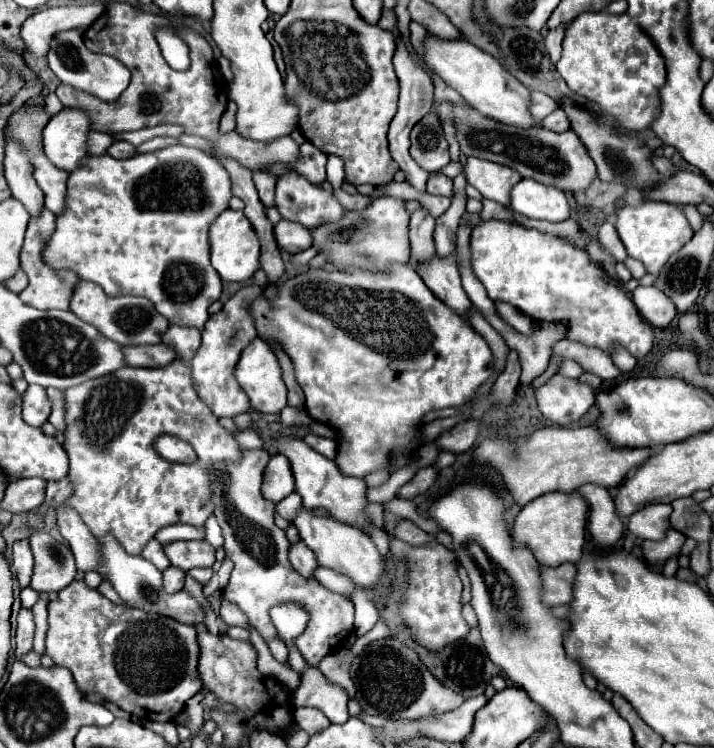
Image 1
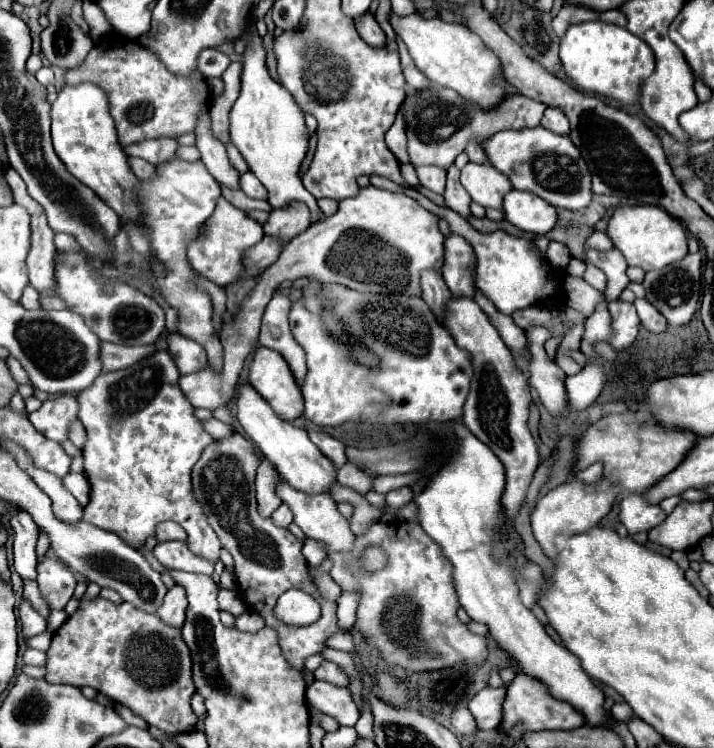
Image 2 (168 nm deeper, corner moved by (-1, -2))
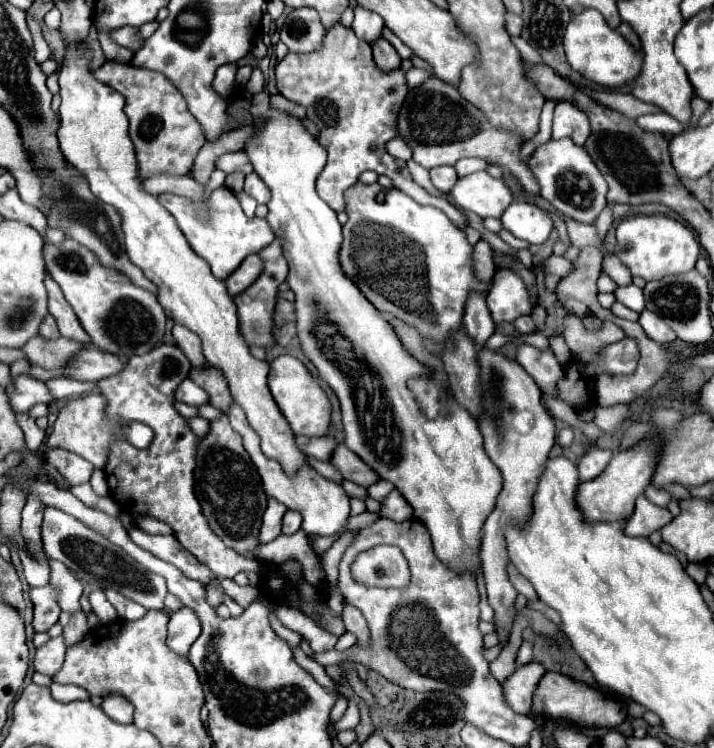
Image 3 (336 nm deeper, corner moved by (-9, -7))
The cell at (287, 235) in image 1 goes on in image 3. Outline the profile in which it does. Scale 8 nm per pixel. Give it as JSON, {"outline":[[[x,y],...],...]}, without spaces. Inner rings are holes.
{"outline":[[[248,255],[242,265],[224,281],[228,293],[234,297],[238,293],[242,293],[246,287],[250,287],[254,283],[254,279],[258,279],[258,275],[262,273],[262,259],[258,255]]]}

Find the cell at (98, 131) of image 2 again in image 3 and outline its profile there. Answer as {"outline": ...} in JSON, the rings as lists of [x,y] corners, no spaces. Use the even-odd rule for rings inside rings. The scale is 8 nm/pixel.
{"outline":[[[82,43],[82,47],[78,47],[76,53],[66,57],[60,65],[60,95],[62,95],[60,123],[62,123],[62,127],[58,129],[58,141],[60,141],[60,149],[66,157],[66,161],[84,173],[84,177],[90,183],[92,193],[98,199],[102,199],[104,203],[118,209],[118,213],[122,215],[122,231],[126,235],[126,253],[128,253],[130,261],[136,267],[140,267],[142,273],[158,287],[158,293],[156,293],[158,303],[162,305],[162,309],[170,317],[174,317],[174,323],[188,327],[190,331],[194,331],[202,339],[202,349],[204,349],[208,363],[224,373],[224,377],[230,385],[230,391],[232,391],[232,399],[244,409],[250,427],[260,437],[262,453],[266,457],[276,459],[284,467],[286,473],[298,471],[302,465],[308,465],[308,461],[306,461],[306,455],[302,455],[302,451],[298,451],[298,447],[294,447],[294,435],[292,435],[284,415],[278,411],[278,405],[274,403],[274,399],[270,395],[268,381],[266,381],[268,363],[258,361],[250,355],[250,349],[246,347],[246,343],[238,331],[238,317],[236,317],[234,301],[228,295],[224,283],[214,279],[210,265],[192,251],[184,233],[178,229],[176,219],[158,203],[158,199],[154,195],[144,191],[142,181],[138,179],[134,145],[128,137],[128,119],[122,111],[124,99],[122,99],[122,95],[118,95],[118,91],[114,91],[112,87],[106,87],[104,83],[100,83],[94,77],[92,69],[90,69],[90,61],[92,61],[90,45]]]}

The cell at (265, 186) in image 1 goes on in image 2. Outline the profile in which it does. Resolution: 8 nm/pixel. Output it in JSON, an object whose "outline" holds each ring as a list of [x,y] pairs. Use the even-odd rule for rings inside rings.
{"outline":[[[252,172],[242,174],[242,192],[248,194],[250,198],[260,198],[260,200],[268,198],[268,190],[264,188],[264,184]]]}

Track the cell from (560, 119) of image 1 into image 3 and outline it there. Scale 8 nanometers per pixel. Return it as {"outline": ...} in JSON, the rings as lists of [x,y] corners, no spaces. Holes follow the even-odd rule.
{"outline":[[[558,101],[554,109],[554,123],[552,123],[552,139],[570,137],[576,145],[584,145],[590,137],[590,121],[588,115],[574,107],[570,101]]]}

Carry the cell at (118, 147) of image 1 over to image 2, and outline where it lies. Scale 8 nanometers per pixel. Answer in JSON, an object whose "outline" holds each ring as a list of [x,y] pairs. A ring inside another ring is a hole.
{"outline":[[[130,156],[128,162],[130,162],[132,172],[134,172],[140,180],[146,180],[146,178],[152,178],[152,176],[154,176],[154,164],[150,164],[150,162],[142,160],[142,158],[136,158],[136,156]]]}

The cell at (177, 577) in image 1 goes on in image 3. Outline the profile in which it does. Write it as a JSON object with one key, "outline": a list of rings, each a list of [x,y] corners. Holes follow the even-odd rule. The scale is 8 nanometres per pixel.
{"outline":[[[182,607],[170,613],[168,623],[168,647],[176,651],[180,657],[188,657],[192,643],[200,635],[200,621],[190,607]]]}

